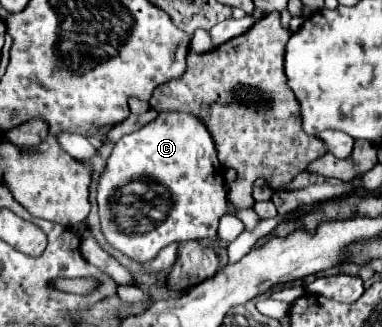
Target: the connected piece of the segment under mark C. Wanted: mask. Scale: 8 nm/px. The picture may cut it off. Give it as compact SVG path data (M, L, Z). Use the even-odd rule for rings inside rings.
M177 111L157 115L157 119L153 119L149 125L129 135L123 135L115 143L107 165L97 181L97 207L101 233L107 239L107 243L139 263L155 259L157 253L169 243L181 243L187 239L207 239L217 235L217 223L221 215L238 217L249 231L261 221L253 209L234 209L229 206L225 199L225 169L221 163L217 169L217 151L207 127L197 117ZM137 181L139 187L143 185L143 193L133 191L137 195L137 201L127 205L127 195L131 193L131 187L137 187Z

